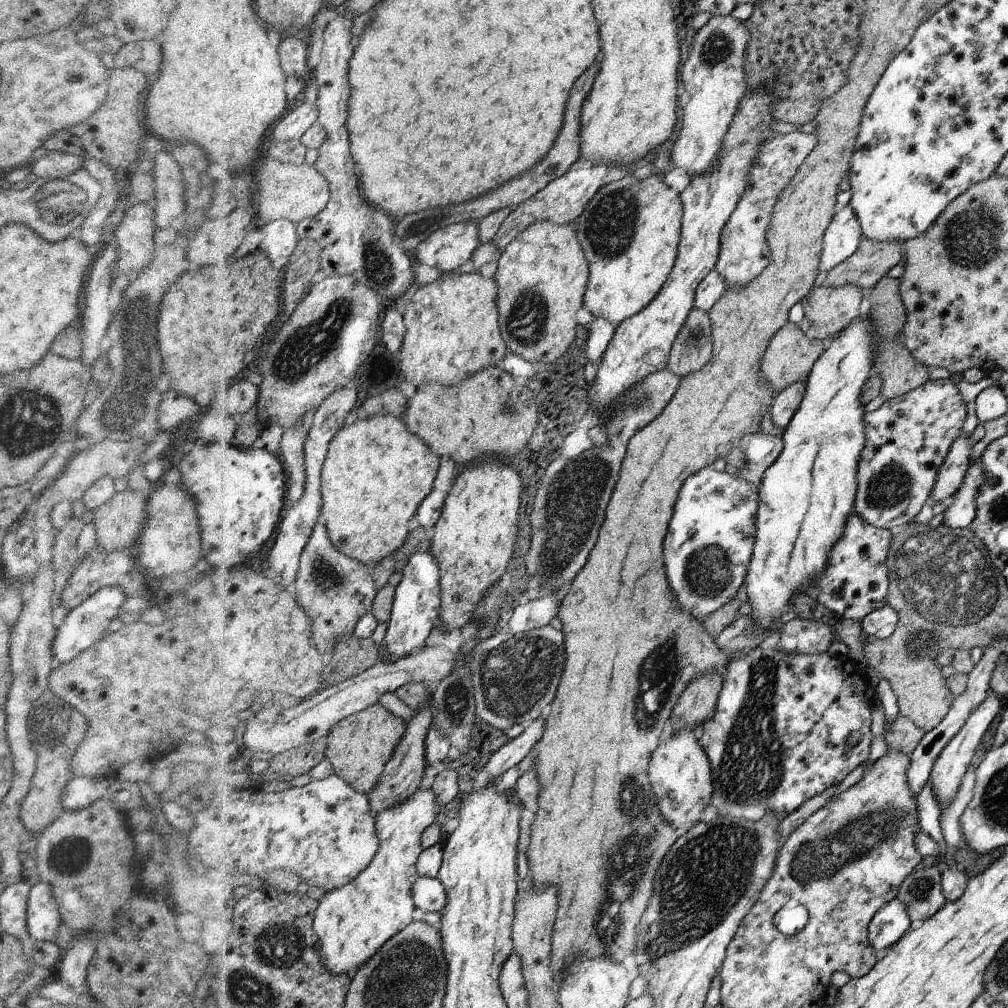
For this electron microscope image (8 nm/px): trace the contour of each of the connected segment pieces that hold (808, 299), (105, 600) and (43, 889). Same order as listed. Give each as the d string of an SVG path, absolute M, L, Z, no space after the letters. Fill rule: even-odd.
M846 284L834 286L822 285L814 288L801 302L804 306L804 318L800 322L802 333L810 340L823 340L845 330L856 318L860 317L865 304L865 293L861 287Z
M108 586L92 594L80 606L71 610L68 616L66 616L64 624L58 630L55 630L56 635L52 640L52 648L50 648L54 659L59 664L70 662L80 652L89 648L94 642L97 642L103 636L104 631L108 630L110 622L112 622L113 618L117 617L126 602L128 602L128 598L120 586Z
M34 884L28 894L26 910L26 928L31 940L55 942L61 920L58 902L50 884Z

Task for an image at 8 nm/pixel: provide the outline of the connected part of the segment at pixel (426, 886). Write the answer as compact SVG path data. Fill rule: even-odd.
M439 877L420 878L418 886L414 888L414 896L416 896L417 907L424 912L442 913L450 904L448 888Z

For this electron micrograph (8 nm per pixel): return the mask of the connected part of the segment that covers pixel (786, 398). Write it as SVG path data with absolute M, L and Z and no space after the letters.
M808 378L806 380L798 380L798 382L790 384L786 390L782 390L778 394L777 400L774 400L774 408L771 409L775 426L783 430L788 427L804 397L806 382L808 382Z

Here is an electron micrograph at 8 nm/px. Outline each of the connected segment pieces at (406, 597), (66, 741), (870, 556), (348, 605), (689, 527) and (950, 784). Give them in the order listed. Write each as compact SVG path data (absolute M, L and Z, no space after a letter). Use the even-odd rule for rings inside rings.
M432 547L418 550L405 569L405 578L397 587L393 616L389 623L384 644L388 648L389 661L396 662L406 658L408 654L426 648L428 636L440 624L444 604L444 588L442 588L442 568L438 556L434 556Z
M49 689L34 702L31 709L32 715L31 721L28 723L28 731L32 748L38 758L30 791L21 804L19 816L26 830L34 832L38 836L63 812L60 798L62 798L62 792L66 790L66 786L74 778L74 774L70 770L72 758L82 744L89 725L85 716L80 714L72 704L67 704L66 700L62 700L58 694L54 694ZM50 716L52 716L52 720L50 720Z
M856 512L850 514L846 522L846 530L834 550L830 550L830 564L826 566L824 574L806 588L810 598L826 606L826 608L852 608L860 610L860 620L863 620L874 610L887 605L887 594L890 580L888 577L888 552L892 531L876 528L867 524Z
M320 524L304 552L299 580L294 587L299 604L314 618L314 642L329 659L336 654L340 638L354 636L362 616L374 611L374 600L377 600L379 592L372 566L340 552L329 529Z
M713 466L690 476L681 488L673 508L674 518L670 520L670 536L666 536L666 572L670 572L670 584L674 584L674 600L678 602L678 608L698 622L732 602L744 584L755 544L758 488L750 484L750 480L736 478L726 470L717 471Z
M988 688L986 700L970 714L970 718L966 720L966 724L964 724L962 728L958 730L958 734L948 742L948 745L942 750L940 757L934 764L933 773L930 776L930 780L932 780L930 786L934 788L932 792L936 794L936 800L938 800L938 804L940 804L941 812L948 804L952 804L952 800L954 800L954 796L956 796L956 790L960 788L963 777L970 768L970 762L972 762L972 758L974 758L974 754L976 754L976 748L978 748L978 745L982 742L982 738L984 738L986 730L988 730L988 727L992 724L992 720L994 720L996 714L1000 711L1000 701L996 697L998 697L998 694L996 694L992 688Z

